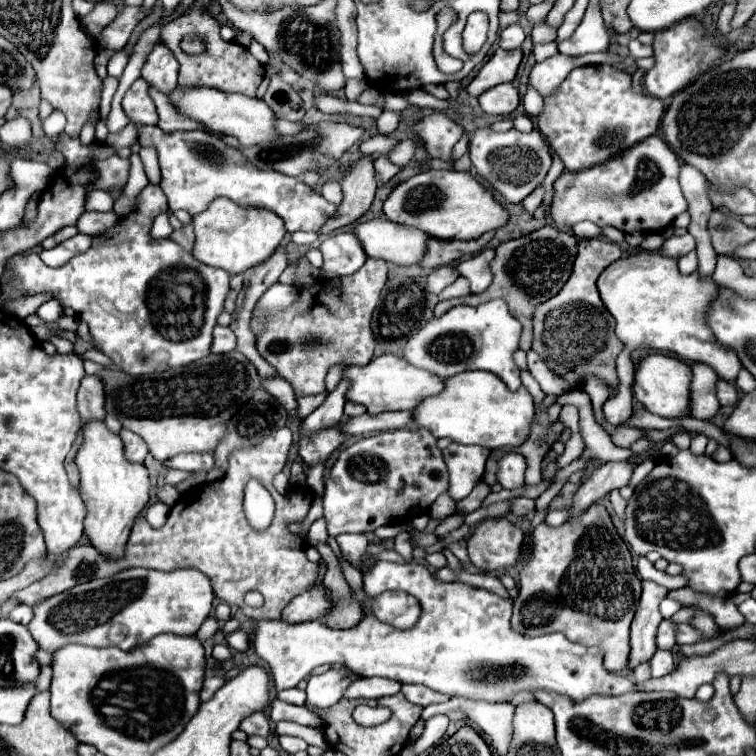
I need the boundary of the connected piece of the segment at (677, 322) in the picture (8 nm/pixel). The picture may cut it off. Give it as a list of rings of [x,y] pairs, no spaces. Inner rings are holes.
[[[640,251],[636,255],[614,261],[606,267],[598,279],[598,291],[606,309],[616,319],[616,335],[624,343],[624,350],[616,360],[616,371],[620,381],[614,399],[608,399],[602,407],[604,417],[612,425],[622,425],[632,415],[632,391],[634,364],[630,354],[634,349],[656,349],[672,351],[684,361],[698,361],[710,365],[720,379],[734,381],[742,363],[736,351],[722,347],[706,323],[708,307],[718,295],[718,283],[714,279],[702,279],[698,271],[682,275],[676,259],[660,253]]]

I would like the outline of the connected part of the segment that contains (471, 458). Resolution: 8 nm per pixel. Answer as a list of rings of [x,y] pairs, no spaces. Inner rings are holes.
[[[452,443],[444,449],[444,459],[450,469],[448,495],[454,501],[462,501],[464,497],[468,497],[474,485],[482,481],[488,455],[490,455],[490,449],[480,445]]]

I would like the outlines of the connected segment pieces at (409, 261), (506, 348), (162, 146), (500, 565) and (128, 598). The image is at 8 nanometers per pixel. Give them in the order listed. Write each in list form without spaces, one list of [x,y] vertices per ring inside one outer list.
[[[372,219],[354,231],[366,255],[390,261],[394,265],[418,265],[426,255],[430,235],[416,227],[392,223],[388,219]]]
[[[502,299],[470,307],[458,305],[444,313],[440,319],[428,321],[404,347],[404,359],[416,367],[436,373],[442,379],[458,375],[460,371],[484,369],[498,375],[510,391],[516,391],[520,383],[520,369],[516,367],[512,355],[520,345],[522,325],[514,319],[502,303]]]
[[[138,125],[138,143],[142,147],[154,147],[158,151],[162,181],[160,187],[168,197],[172,211],[184,209],[190,215],[198,215],[204,199],[218,187],[220,197],[230,197],[242,207],[264,207],[280,215],[290,233],[294,231],[320,231],[320,227],[336,211],[334,203],[328,203],[320,193],[306,183],[282,175],[278,171],[260,171],[242,157],[238,149],[222,143],[220,135],[206,131],[174,131],[166,133],[156,125]]]
[[[486,519],[474,527],[474,535],[468,539],[470,561],[480,571],[508,569],[516,565],[524,533],[508,519]]]
[[[126,569],[112,577],[92,579],[88,583],[80,583],[70,591],[62,591],[62,595],[52,595],[42,603],[34,605],[34,617],[28,623],[32,637],[38,641],[40,649],[54,653],[64,645],[80,643],[90,647],[120,647],[124,651],[146,643],[148,639],[160,633],[176,633],[176,635],[196,635],[200,625],[212,611],[214,591],[206,575],[196,569],[176,569],[170,573],[154,571],[154,569]]]

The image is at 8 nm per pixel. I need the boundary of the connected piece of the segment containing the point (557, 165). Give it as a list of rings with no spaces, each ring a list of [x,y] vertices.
[[[552,152],[552,166],[548,171],[544,181],[542,182],[543,187],[545,189],[545,195],[542,203],[546,210],[549,209],[553,198],[553,184],[556,181],[556,179],[561,175],[563,170],[564,164],[562,163],[561,159],[555,152]]]

